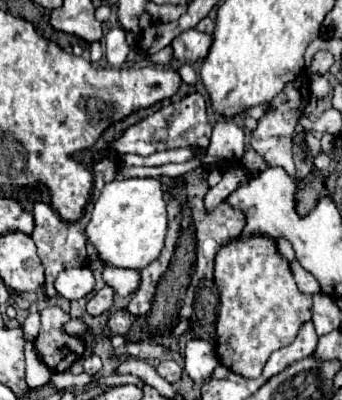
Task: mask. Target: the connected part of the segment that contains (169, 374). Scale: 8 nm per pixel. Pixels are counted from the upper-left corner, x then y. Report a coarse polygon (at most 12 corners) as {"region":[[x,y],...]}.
{"region":[[175,361],[159,363],[157,373],[165,381],[181,379],[183,369]]}

